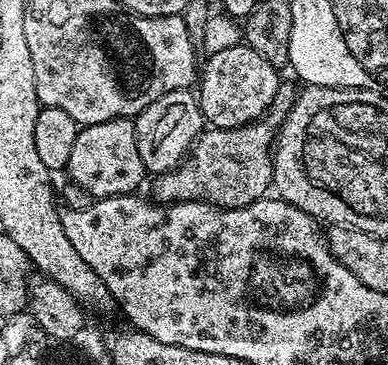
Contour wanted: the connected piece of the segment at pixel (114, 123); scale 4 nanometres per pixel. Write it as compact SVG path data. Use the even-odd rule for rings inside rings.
M126 117L109 119L105 123L93 123L80 128L77 139L73 139L73 152L65 170L70 184L85 187L92 198L121 197L131 195L145 181L145 170L141 163L141 151L137 151L137 135L134 120Z

